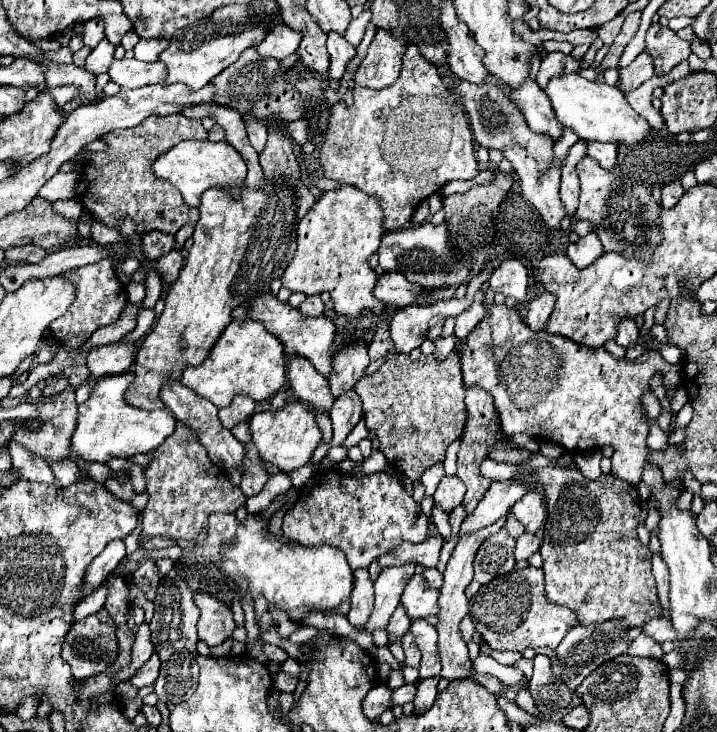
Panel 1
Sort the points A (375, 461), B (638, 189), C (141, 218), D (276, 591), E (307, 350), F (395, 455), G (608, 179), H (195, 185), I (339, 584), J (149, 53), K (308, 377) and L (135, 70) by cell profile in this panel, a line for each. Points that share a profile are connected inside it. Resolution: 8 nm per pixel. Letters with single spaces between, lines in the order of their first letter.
A
B G
C
D I
E
F
H
J
K
L

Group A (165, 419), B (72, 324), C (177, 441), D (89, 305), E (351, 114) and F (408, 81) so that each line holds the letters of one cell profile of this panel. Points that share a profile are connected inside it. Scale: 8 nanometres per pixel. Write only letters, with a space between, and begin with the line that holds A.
A
B D
C
E F

